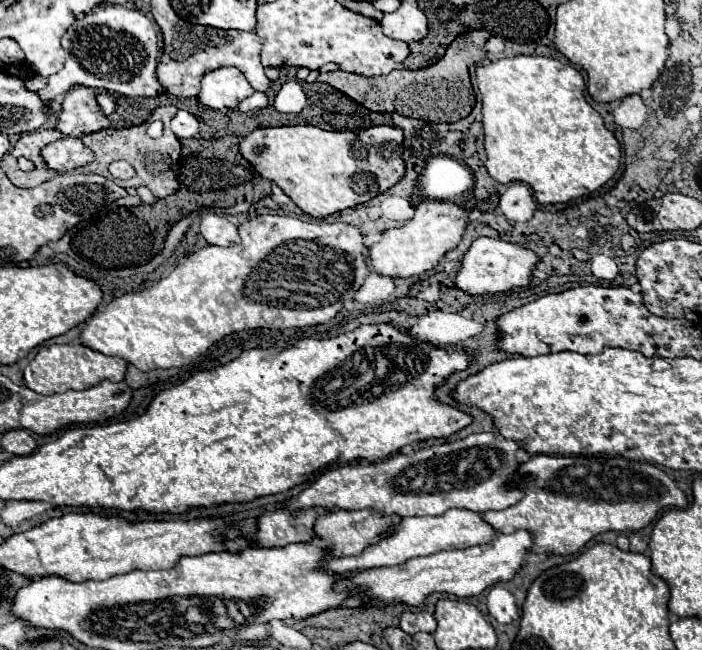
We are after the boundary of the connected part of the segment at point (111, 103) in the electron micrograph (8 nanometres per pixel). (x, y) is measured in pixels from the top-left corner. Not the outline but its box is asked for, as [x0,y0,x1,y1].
[98,92,116,116]

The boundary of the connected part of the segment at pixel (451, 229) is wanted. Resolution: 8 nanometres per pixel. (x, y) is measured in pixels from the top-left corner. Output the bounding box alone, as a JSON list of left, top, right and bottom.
[368,200,468,278]

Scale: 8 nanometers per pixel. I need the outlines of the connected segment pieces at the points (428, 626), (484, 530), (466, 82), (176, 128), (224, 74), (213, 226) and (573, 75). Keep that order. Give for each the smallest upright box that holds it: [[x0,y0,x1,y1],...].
[[400,612,436,634],[328,508,496,572],[318,30,490,122],[170,110,198,138],[198,68,254,110],[200,212,240,246],[476,56,620,204]]

